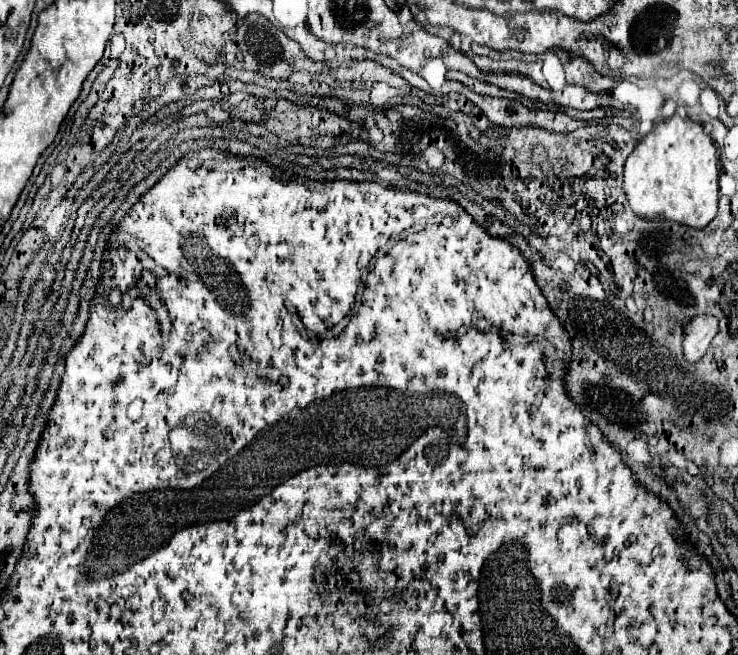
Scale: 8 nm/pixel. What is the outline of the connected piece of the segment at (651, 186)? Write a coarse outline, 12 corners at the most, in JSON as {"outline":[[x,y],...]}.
{"outline":[[672,115],[626,159],[646,221],[704,229],[718,209],[718,151]]}

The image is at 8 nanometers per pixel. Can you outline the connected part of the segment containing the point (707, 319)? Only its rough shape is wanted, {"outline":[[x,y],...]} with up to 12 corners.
{"outline":[[710,315],[684,323],[684,357],[696,365],[708,351],[718,321]]}

